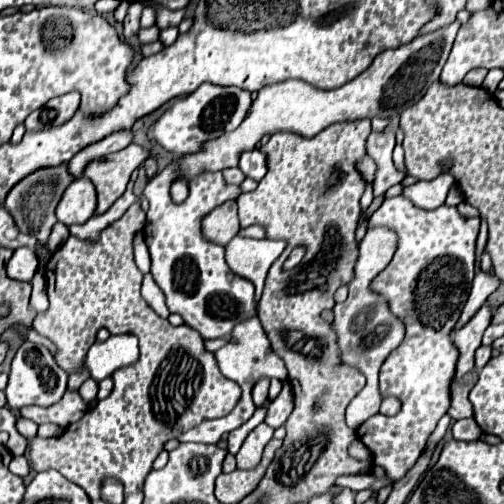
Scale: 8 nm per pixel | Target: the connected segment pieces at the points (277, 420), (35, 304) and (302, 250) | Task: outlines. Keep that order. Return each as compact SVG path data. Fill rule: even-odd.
M284 384L282 386L282 392L276 396L276 400L268 406L268 414L266 414L266 424L272 426L272 428L280 428L286 418L290 416L292 408L294 408L294 394L292 394L292 386L290 384Z
M36 274L32 278L32 298L30 298L30 306L36 312L46 312L48 310L48 296L46 296L46 276L44 274Z
M296 246L292 252L290 252L290 256L288 256L288 260L284 262L284 270L290 270L290 268L294 268L302 258L304 258L304 254L306 254L306 246Z

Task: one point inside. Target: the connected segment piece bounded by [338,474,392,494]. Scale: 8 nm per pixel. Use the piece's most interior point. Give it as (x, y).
(358, 483)

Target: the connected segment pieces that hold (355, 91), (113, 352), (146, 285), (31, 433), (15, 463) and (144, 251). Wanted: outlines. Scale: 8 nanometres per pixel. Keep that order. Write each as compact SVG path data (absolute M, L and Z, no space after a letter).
M456 20L448 28L416 36L410 44L404 44L402 48L382 52L374 60L374 64L366 72L362 72L362 76L358 76L358 80L350 80L346 86L340 86L334 90L316 90L316 88L310 88L310 84L302 84L298 80L286 80L282 84L272 84L268 88L262 88L258 92L258 98L252 102L248 116L234 132L226 132L214 140L206 140L198 152L182 154L176 160L172 160L172 164L178 166L178 178L172 182L172 188L170 188L172 200L182 202L188 196L188 182L198 174L216 172L228 166L238 166L240 156L248 150L254 150L264 134L293 132L312 138L326 126L342 120L354 122L354 120L376 118L376 116L378 118L398 116L402 108L416 104L424 96L424 92L440 78L440 70L450 54L458 28L460 24Z
M134 334L110 336L104 342L95 342L88 350L85 364L90 377L96 381L111 376L117 369L136 364L140 358L138 338Z
M150 274L144 276L142 296L144 296L144 300L146 300L162 318L168 318L170 310L168 310L168 306L166 306L166 296L164 296L164 292L158 288L158 284L154 282L154 278L152 278Z
M18 418L16 428L18 428L18 432L20 432L24 438L28 438L28 440L32 440L32 438L36 436L36 430L38 430L38 426L36 426L34 422L26 420L26 418Z
M24 455L12 458L9 470L18 476L24 477L30 472L30 466Z
M140 236L134 238L134 244L136 244L136 250L138 250L138 268L142 274L146 274L150 270L150 252L145 240L140 240Z

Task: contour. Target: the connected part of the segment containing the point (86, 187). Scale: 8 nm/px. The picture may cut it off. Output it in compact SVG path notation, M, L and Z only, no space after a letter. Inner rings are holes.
M82 176L66 188L56 208L56 218L66 226L82 224L94 214L94 208L96 208L94 184Z

